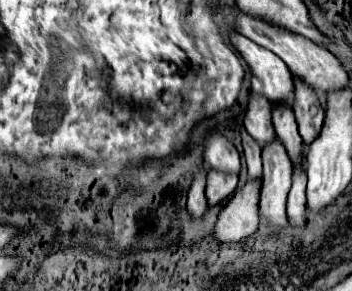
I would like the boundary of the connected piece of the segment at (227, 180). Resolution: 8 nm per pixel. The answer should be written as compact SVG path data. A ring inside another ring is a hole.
M217 170L207 172L207 200L209 206L215 206L217 202L225 200L229 194L233 194L237 188L237 176L235 174L223 174Z

